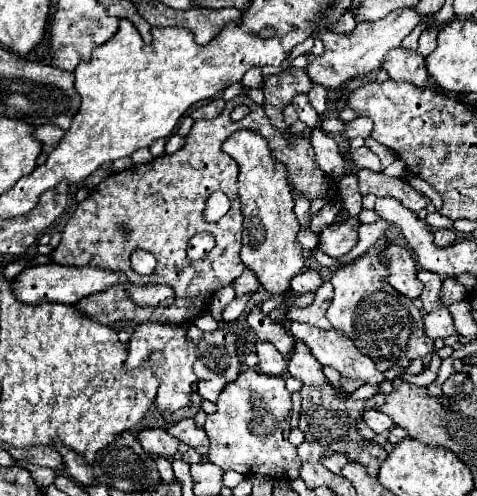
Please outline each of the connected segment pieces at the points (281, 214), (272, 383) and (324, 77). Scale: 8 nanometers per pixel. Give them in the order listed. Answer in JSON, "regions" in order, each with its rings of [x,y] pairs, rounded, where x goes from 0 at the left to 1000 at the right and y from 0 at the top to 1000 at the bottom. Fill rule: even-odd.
{"regions":[[[[499,262],[491,266],[482,278],[470,282],[465,302],[474,310],[482,310],[499,339],[503,339],[503,355],[499,355],[499,391],[507,403],[507,431],[512,431],[512,476],[507,476],[507,528],[516,540],[524,540],[537,556],[541,569],[553,577],[558,589],[566,593],[591,593],[608,585],[608,565],[633,548],[637,536],[637,516],[633,516],[633,500],[621,488],[621,472],[629,464],[625,440],[616,431],[616,399],[612,399],[612,379],[604,371],[604,343],[595,331],[583,331],[570,319],[570,302],[558,286],[558,278],[549,278],[541,266],[532,262]]],[[[524,746],[503,750],[499,766],[470,782],[453,819],[453,835],[440,835],[428,855],[440,883],[432,931],[444,931],[465,948],[495,948],[512,960],[528,956],[528,944],[530,956],[587,968],[621,968],[629,960],[621,899],[604,891],[612,806],[587,758],[558,758]]],[[[851,16],[847,24],[822,24],[801,40],[788,44],[751,44],[751,52],[730,65],[730,69],[704,69],[704,65],[671,65],[667,77],[679,89],[679,109],[662,113],[650,133],[642,137],[654,169],[671,169],[683,181],[688,177],[709,177],[717,173],[725,161],[738,157],[755,157],[776,149],[780,141],[792,141],[801,129],[801,117],[822,101],[834,97],[839,85],[872,56],[872,48],[906,48],[910,32],[901,36],[881,36],[872,32],[868,16]]]]}

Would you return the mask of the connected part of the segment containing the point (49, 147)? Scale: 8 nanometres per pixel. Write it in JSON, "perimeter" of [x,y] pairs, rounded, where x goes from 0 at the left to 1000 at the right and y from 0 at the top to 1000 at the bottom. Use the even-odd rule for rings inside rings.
{"perimeter":[[[80,254],[80,258],[71,262],[71,274],[92,290],[88,306],[92,306],[92,310],[105,310],[105,306],[126,290],[126,282],[130,282],[130,274],[134,274],[134,262],[122,258],[122,254]]]}

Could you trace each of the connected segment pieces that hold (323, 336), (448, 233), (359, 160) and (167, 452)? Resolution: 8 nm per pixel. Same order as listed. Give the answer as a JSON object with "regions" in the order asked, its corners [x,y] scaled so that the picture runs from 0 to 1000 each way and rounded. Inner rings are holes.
{"regions":[[[[608,649],[608,661],[604,661],[604,665],[608,665],[625,685],[633,685],[633,690],[650,702],[654,718],[658,718],[671,734],[688,734],[688,738],[704,742],[717,758],[759,762],[759,766],[767,766],[776,778],[792,778],[797,770],[809,766],[805,754],[788,746],[784,730],[780,730],[771,718],[763,718],[759,710],[751,710],[751,702],[738,694],[738,685],[734,685],[721,669],[700,665],[700,661],[692,661],[692,665],[671,665],[671,661],[662,661],[662,657],[650,657],[650,653],[637,653],[637,649]]],[[[918,464],[910,472],[910,492],[914,496],[948,496],[960,484],[960,472],[952,464]]],[[[767,294],[759,298],[746,298],[746,302],[734,302],[734,323],[746,339],[771,339],[771,343],[784,343],[784,347],[797,347],[801,335],[797,335],[797,319],[776,306]]],[[[306,863],[289,871],[289,891],[306,911],[335,915],[340,923],[356,923],[373,903],[373,883],[356,879],[344,863]]]]}

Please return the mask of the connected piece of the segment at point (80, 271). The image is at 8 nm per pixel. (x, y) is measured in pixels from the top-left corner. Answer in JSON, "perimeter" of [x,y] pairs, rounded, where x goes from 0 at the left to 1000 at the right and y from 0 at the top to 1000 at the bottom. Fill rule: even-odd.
{"perimeter":[[[96,532],[96,536],[63,536],[29,565],[29,593],[46,609],[130,609],[130,613],[159,613],[193,589],[218,589],[239,573],[264,573],[268,560],[256,548],[214,544],[214,540],[147,540],[126,532]]]}

